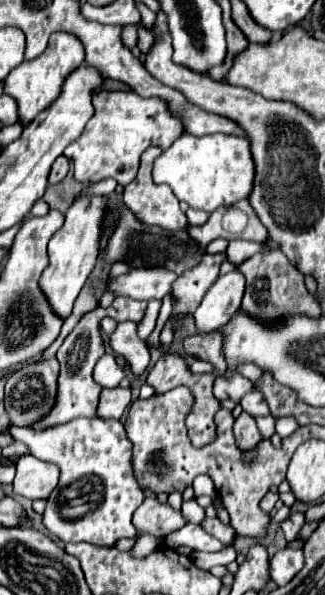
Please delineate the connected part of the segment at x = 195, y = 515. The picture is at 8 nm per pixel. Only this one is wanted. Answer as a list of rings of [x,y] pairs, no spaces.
[[[191,499],[191,501],[183,501],[181,511],[183,511],[185,519],[189,519],[191,523],[201,525],[201,521],[205,519],[205,511],[203,511],[203,507],[199,507],[199,505],[195,503],[195,499]]]

